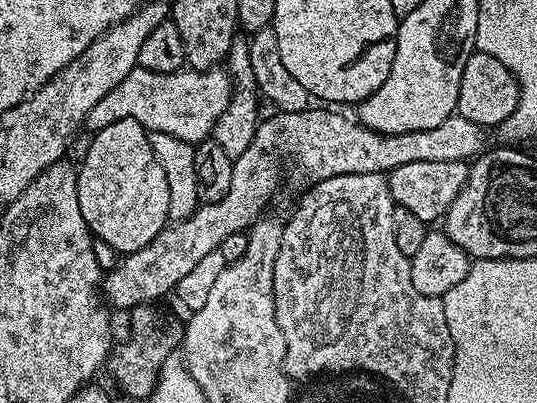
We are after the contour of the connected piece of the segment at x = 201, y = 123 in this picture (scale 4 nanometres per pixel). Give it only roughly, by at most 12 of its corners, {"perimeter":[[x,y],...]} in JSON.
{"perimeter":[[221,68],[132,70],[85,117],[206,141],[233,83]]}

